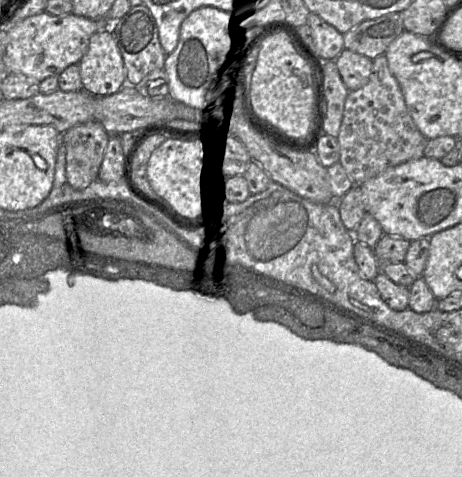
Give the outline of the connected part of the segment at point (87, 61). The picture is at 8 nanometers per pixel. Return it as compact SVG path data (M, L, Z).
M104 28L91 36L87 52L78 65L83 90L93 96L112 95L127 85L124 60L110 28Z

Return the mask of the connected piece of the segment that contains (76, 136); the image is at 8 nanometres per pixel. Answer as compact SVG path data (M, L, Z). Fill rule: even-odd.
M96 120L76 125L63 134L66 177L74 189L85 189L99 179L110 137Z

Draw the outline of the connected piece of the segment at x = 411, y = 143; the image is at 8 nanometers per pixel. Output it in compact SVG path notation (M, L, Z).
M385 54L373 59L367 84L358 90L349 91L337 140L340 150L339 163L355 185L361 185L392 166L424 156L428 139L419 131L409 114L401 87L389 68Z

